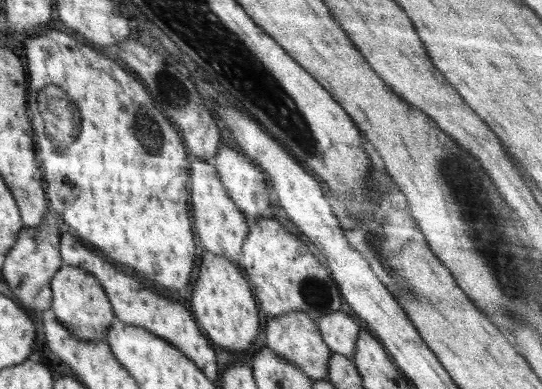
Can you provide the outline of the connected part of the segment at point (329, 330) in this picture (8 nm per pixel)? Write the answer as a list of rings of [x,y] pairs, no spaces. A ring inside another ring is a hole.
[[[337,310],[323,315],[317,323],[323,341],[332,353],[343,355],[353,361],[356,339],[361,329],[353,317]]]

